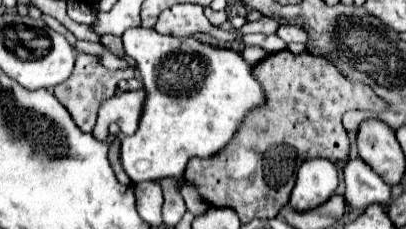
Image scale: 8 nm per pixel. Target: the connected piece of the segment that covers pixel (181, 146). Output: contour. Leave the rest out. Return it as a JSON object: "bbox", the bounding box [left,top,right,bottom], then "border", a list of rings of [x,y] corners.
{"bbox":[120,27,262,183],"border":[[[144,27],[126,29],[122,45],[124,53],[136,59],[148,93],[138,131],[124,137],[120,145],[122,167],[132,183],[182,175],[190,157],[218,153],[234,137],[246,111],[262,105],[260,83],[232,49],[216,49],[194,37],[178,39]]]}

